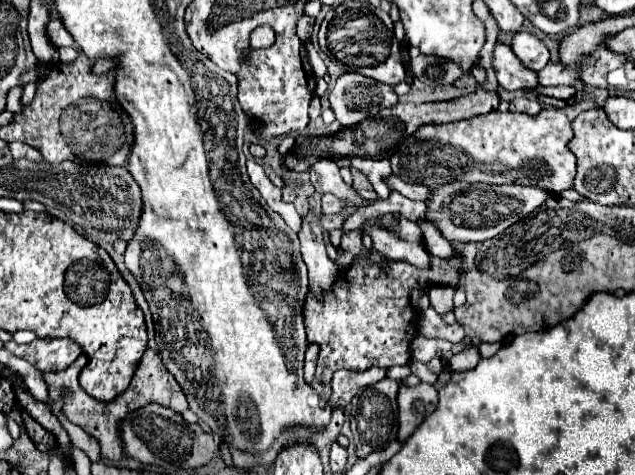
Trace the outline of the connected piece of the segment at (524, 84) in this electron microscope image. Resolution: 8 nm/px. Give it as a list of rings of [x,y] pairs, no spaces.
[[[496,44],[494,48],[494,70],[498,76],[498,84],[504,90],[520,90],[520,88],[538,88],[538,76],[522,66],[522,62],[514,56],[510,46]]]

